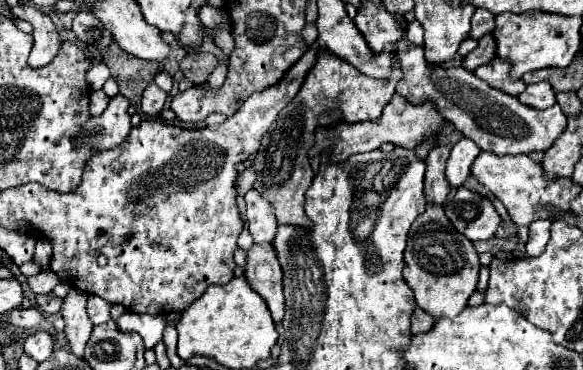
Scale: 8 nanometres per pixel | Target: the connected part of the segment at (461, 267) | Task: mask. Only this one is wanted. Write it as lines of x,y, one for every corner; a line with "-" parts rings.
427,203
423,215
419,215
411,229
405,249
403,277
415,293
415,303
433,317
455,317
467,305
467,299
477,289
479,257
473,243
459,235
451,221
445,217
443,207

